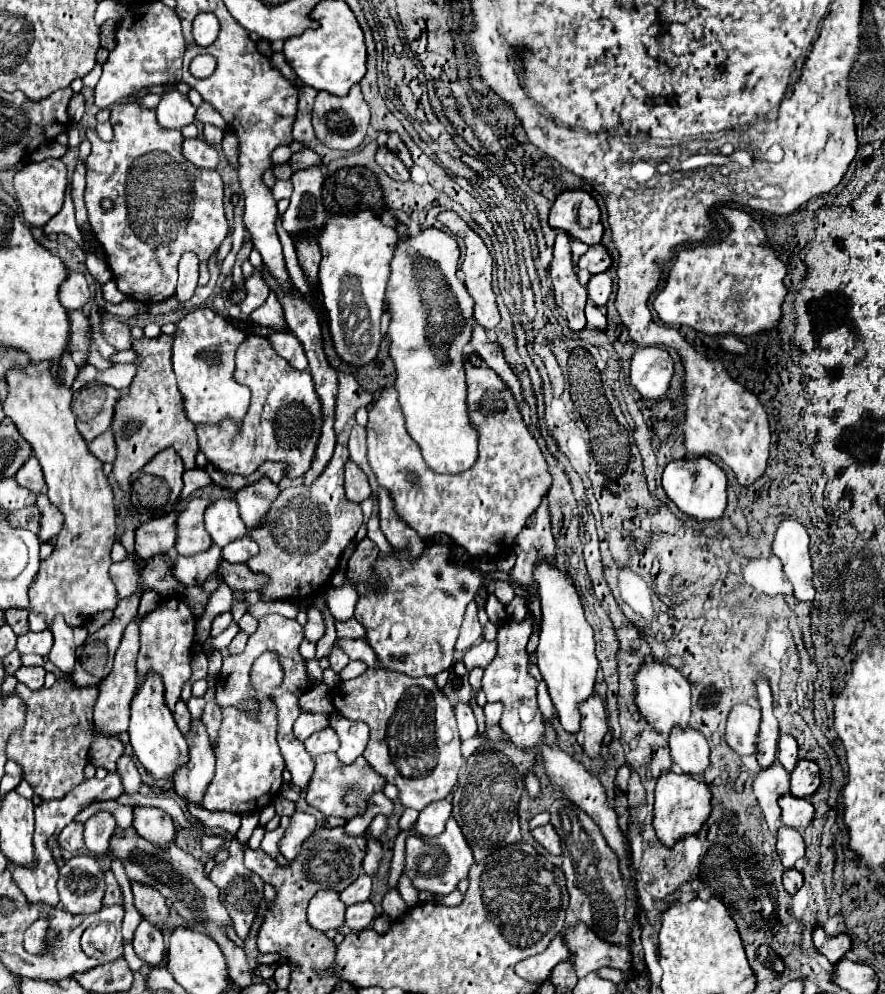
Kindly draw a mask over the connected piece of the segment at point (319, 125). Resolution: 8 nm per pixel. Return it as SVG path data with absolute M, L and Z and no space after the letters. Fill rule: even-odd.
M359 85L351 87L349 95L345 97L337 97L327 91L317 93L315 107L313 107L313 129L323 145L327 145L329 149L353 151L363 143L367 135L367 127L369 127L369 105L365 103Z

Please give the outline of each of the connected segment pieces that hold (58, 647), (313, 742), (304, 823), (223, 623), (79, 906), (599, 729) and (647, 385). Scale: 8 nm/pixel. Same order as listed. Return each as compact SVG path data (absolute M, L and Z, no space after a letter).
M55 617L51 633L55 637L55 643L49 653L49 661L57 669L61 669L63 673L73 673L73 667L77 661L77 647L73 641L73 629L63 621L63 617Z
M321 729L319 733L313 733L307 741L305 741L305 749L309 751L311 757L317 757L321 753L329 753L329 751L337 751L339 749L339 737L335 733L335 729Z
M301 811L293 813L291 827L285 831L283 841L279 843L281 855L287 857L289 861L293 861L299 855L303 841L307 841L307 837L311 837L311 833L315 833L315 829L317 829L317 821L313 815L301 813Z
M221 613L217 619L213 621L211 627L211 635L219 635L223 629L227 629L231 625L231 613Z
M75 855L61 867L59 873L59 897L67 911L85 915L101 909L105 881L103 869L93 855Z
M595 691L583 705L579 705L581 713L581 729L577 733L577 741L589 757L595 757L601 749L603 735L607 733L607 713L603 705L603 697Z
M643 347L631 359L631 383L645 397L663 401L673 377L673 359L665 349Z

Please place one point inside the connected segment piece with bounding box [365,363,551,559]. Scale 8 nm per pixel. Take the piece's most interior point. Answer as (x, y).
(483, 509)

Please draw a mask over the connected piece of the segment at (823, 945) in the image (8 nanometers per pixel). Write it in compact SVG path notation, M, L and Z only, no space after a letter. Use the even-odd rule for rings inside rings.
M815 927L813 943L815 943L815 949L819 953L823 953L831 963L839 961L839 957L845 957L845 953L851 951L851 937L849 935L827 937L821 927Z

